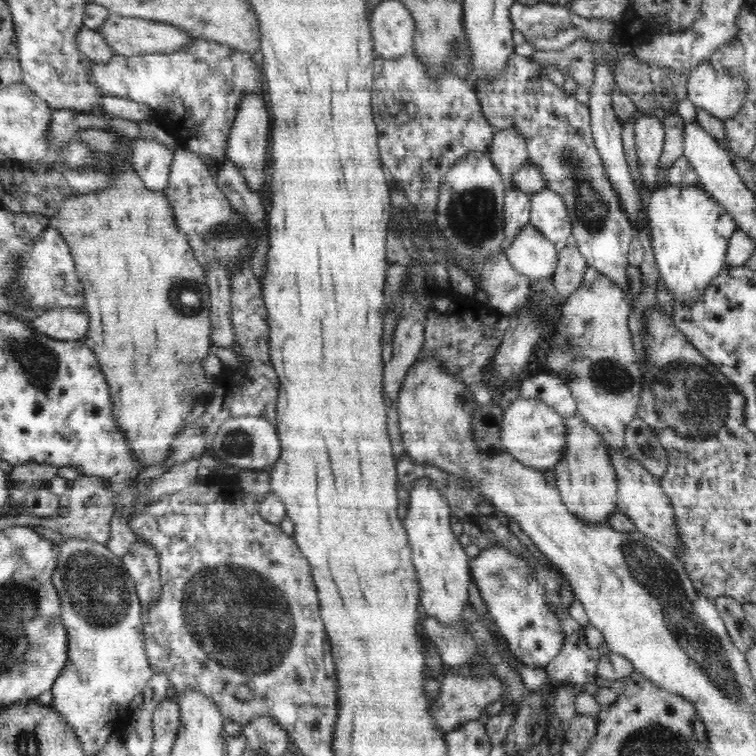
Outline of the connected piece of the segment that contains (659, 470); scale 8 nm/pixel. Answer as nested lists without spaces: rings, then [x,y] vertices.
[[[637,417],[626,426],[624,444],[625,452],[660,482],[668,468],[668,457],[654,430]]]

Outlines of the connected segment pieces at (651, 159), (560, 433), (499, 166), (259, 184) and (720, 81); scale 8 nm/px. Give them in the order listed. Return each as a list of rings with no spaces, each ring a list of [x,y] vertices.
[[[637,112],[634,121],[635,145],[639,162],[639,180],[653,193],[658,189],[658,164],[663,151],[663,123],[652,112]]]
[[[519,398],[504,412],[500,426],[500,437],[504,443],[505,455],[510,454],[522,466],[544,472],[553,470],[566,452],[567,425],[563,416],[541,400]]]
[[[518,129],[495,130],[488,157],[506,184],[520,167],[528,164],[526,139]]]
[[[244,94],[240,98],[240,106],[236,110],[236,118],[234,118],[227,142],[227,158],[240,171],[248,188],[254,190],[256,194],[259,194],[266,182],[264,168],[266,168],[266,146],[268,146],[268,130],[270,130],[267,109],[266,95]]]
[[[708,61],[700,63],[684,79],[687,98],[697,110],[706,110],[724,123],[744,108],[744,95],[748,91],[742,75],[719,74]]]

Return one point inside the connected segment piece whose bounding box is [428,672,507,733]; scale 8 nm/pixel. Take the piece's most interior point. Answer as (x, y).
(462, 697)

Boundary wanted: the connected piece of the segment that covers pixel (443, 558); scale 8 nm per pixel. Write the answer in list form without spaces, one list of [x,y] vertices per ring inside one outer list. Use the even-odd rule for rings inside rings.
[[[422,481],[409,494],[409,507],[403,518],[416,576],[420,581],[420,606],[427,617],[444,625],[459,621],[469,602],[471,571],[464,547],[452,533],[450,505],[437,485]]]

